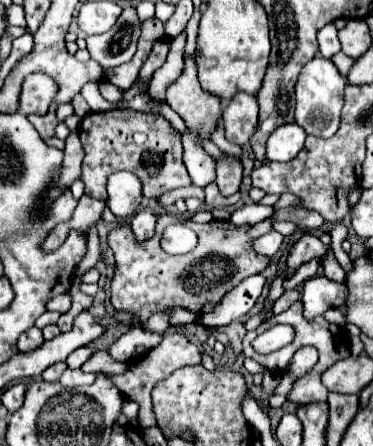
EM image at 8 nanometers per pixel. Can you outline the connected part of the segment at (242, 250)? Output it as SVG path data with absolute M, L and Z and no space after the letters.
M277 200L273 204L275 214L273 218L267 218L255 226L233 226L231 222L211 220L205 224L197 224L193 220L187 220L189 228L197 234L199 242L197 246L187 254L169 256L161 248L161 236L165 226L171 224L169 214L161 214L157 220L157 232L151 240L137 244L135 234L129 226L113 228L109 234L109 246L115 254L115 276L111 282L111 304L115 310L131 312L141 322L147 322L149 316L155 312L163 312L165 308L185 308L193 314L207 314L211 312L223 294L231 292L243 278L251 274L259 274L269 266L269 258L263 258L255 254L251 248L251 240L257 236L263 236L273 230L273 220L283 220L277 212L277 208L283 206L283 200Z

